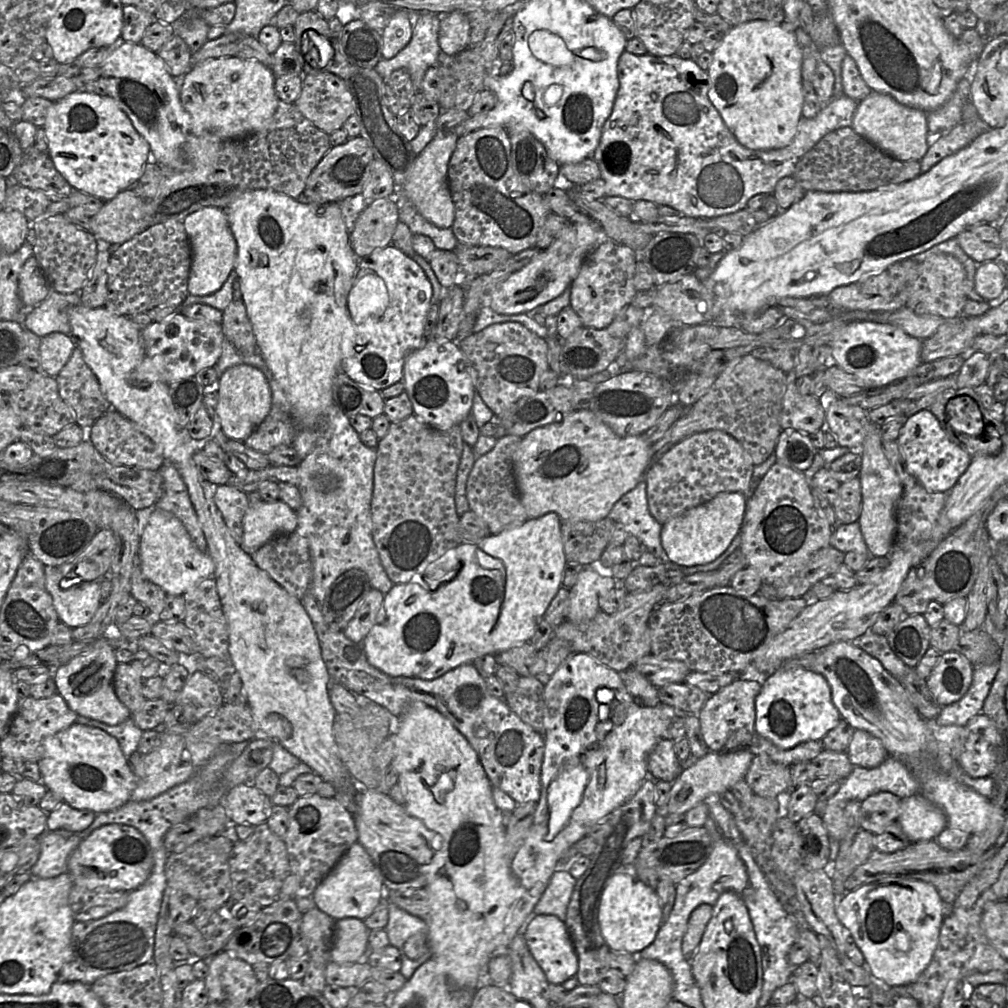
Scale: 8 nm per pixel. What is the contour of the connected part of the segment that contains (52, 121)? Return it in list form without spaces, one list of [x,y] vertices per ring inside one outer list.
[[[80,90],[53,102],[42,127],[47,139],[47,154],[57,171],[76,190],[93,195],[103,201],[114,199],[118,193],[138,181],[148,161],[150,145],[134,128],[131,120],[110,96],[99,96]]]

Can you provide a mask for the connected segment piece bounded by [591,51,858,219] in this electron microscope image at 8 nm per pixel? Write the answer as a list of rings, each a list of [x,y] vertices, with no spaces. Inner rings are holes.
[[[624,51],[618,60],[617,74],[619,80],[619,90],[614,102],[614,106],[611,115],[606,120],[599,144],[592,155],[592,159],[596,161],[601,171],[601,179],[605,182],[606,196],[614,197],[621,196],[631,201],[646,200],[654,202],[655,204],[665,205],[672,207],[684,217],[694,217],[710,219],[735,213],[739,210],[746,208],[747,203],[753,196],[764,193],[773,194],[776,184],[779,180],[786,176],[792,176],[796,167],[796,164],[800,158],[812,149],[816,143],[822,139],[826,134],[843,127],[852,127],[853,116],[857,108],[858,102],[849,98],[845,94],[836,96],[835,99],[831,99],[828,103],[824,103],[820,112],[811,119],[804,117],[800,118],[797,126],[797,131],[791,141],[791,143],[780,149],[772,150],[751,150],[742,146],[725,125],[717,109],[713,106],[708,98],[709,90],[709,75],[708,71],[702,70],[693,59],[681,59],[678,56],[654,56],[651,54],[635,55]]]

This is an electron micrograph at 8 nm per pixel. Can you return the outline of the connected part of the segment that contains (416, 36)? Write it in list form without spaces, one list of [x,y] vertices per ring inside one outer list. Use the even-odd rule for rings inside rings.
[[[408,11],[408,14],[412,25],[411,40],[395,57],[380,59],[374,69],[382,78],[387,78],[398,69],[406,69],[415,92],[421,92],[426,71],[436,65],[441,53],[438,33],[443,15],[417,11]]]

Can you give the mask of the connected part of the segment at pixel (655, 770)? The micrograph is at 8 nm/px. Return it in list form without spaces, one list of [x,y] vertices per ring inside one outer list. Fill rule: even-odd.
[[[662,738],[649,755],[649,773],[654,780],[674,782],[682,770],[681,761],[674,750],[673,740]]]

